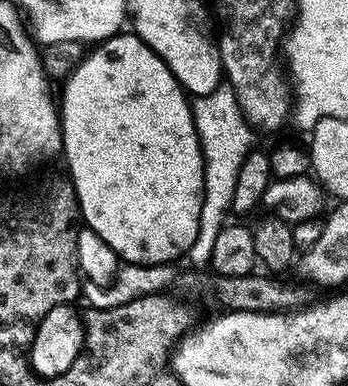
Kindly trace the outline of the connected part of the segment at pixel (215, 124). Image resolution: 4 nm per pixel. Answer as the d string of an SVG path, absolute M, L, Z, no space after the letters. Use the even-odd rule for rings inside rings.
M218 88L211 94L194 97L191 105L195 128L201 141L201 151L205 157L205 199L201 201L199 212L199 233L187 258L197 266L195 268L203 268L209 263L216 237L219 236L222 226L226 225L228 218L225 217L230 217L239 167L249 155L249 151L254 149L255 134L252 129L247 128L245 117L237 109L237 97L228 88Z

